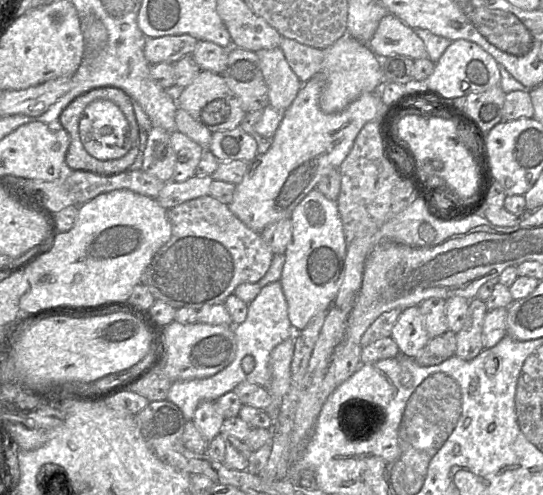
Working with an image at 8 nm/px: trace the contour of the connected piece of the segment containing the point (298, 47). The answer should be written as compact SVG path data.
M282 38L280 48L291 69L302 83L306 83L321 71L324 50L301 44L289 38Z

